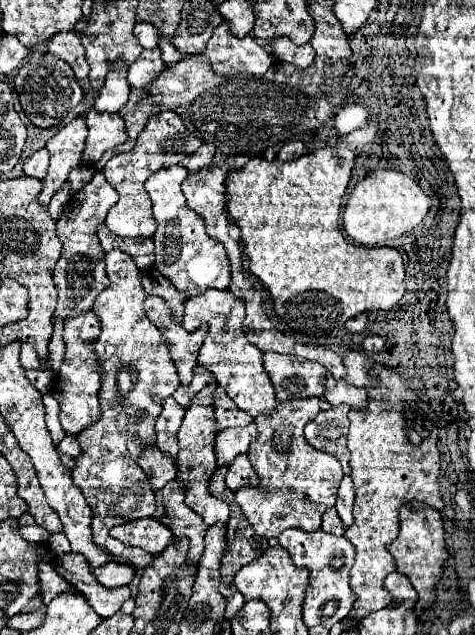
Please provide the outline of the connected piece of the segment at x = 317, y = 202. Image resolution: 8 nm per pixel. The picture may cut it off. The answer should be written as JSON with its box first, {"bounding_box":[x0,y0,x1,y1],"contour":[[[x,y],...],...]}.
{"bounding_box":[226,147,404,337],"contour":[[[324,147],[312,153],[306,153],[302,157],[298,157],[296,161],[264,161],[260,157],[254,157],[246,163],[244,169],[230,173],[228,181],[226,181],[226,193],[228,193],[228,215],[232,219],[232,223],[236,223],[240,227],[242,233],[242,241],[246,247],[246,255],[250,259],[250,271],[268,287],[272,301],[274,301],[274,309],[276,313],[282,317],[282,321],[286,321],[294,331],[310,335],[310,337],[322,337],[328,335],[332,329],[344,327],[344,323],[352,317],[356,317],[358,313],[366,313],[372,309],[380,309],[380,311],[390,311],[404,295],[404,261],[398,249],[394,247],[380,247],[380,249],[368,249],[356,243],[350,243],[344,235],[344,229],[340,225],[340,201],[342,195],[346,191],[346,185],[350,181],[350,173],[354,167],[354,153],[344,153],[346,149],[336,149],[336,147]]]}

